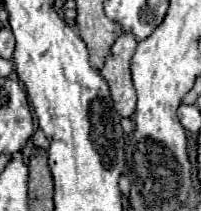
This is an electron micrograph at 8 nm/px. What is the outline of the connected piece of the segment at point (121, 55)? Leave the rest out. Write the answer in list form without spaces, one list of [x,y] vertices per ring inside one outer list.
[[[131,33],[119,35],[115,45],[111,47],[105,67],[101,69],[101,75],[111,89],[115,109],[121,117],[131,117],[137,103],[137,95],[131,81],[131,71],[129,71],[129,63],[135,53],[135,47],[137,47],[137,41]]]

